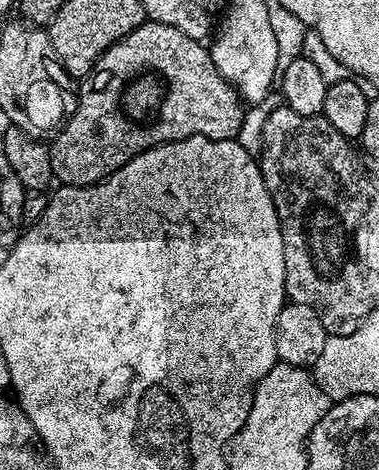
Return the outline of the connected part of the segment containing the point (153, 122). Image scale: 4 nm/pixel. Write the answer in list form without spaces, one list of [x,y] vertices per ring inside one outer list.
[[[146,21],[106,49],[91,75],[79,84],[74,113],[55,132],[50,143],[52,174],[69,187],[90,187],[113,175],[135,155],[159,147],[161,143],[179,143],[192,135],[236,139],[236,130],[244,123],[244,110],[239,91],[218,73],[211,50],[201,40],[186,37],[186,33],[170,25]]]

